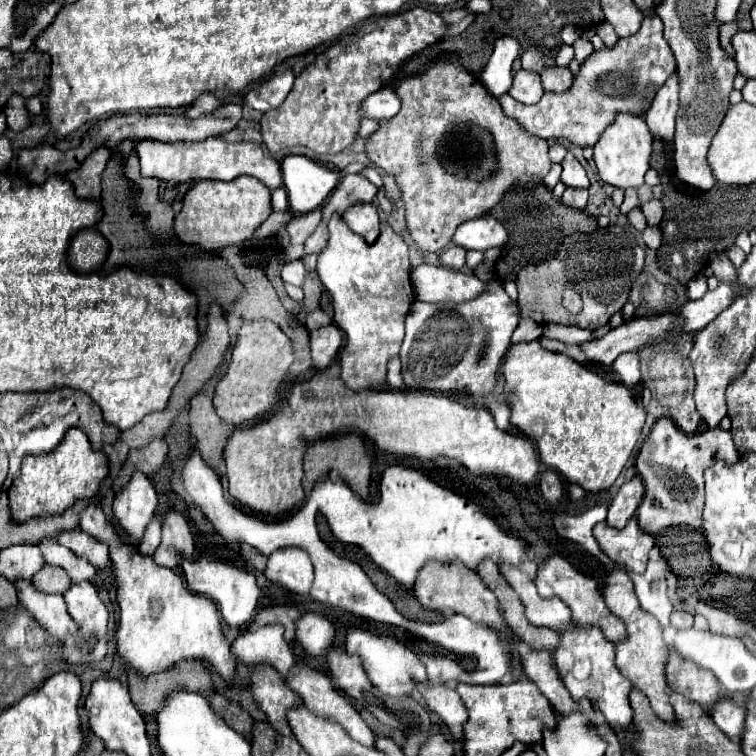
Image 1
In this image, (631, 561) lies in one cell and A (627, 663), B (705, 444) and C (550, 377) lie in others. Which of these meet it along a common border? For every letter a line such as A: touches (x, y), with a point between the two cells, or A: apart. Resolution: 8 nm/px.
A: touches (623, 568)
B: touches (641, 529)
C: apart

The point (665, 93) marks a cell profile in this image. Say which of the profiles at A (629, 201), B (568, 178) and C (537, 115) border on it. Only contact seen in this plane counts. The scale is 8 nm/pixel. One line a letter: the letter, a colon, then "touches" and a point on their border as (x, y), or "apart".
A: apart
B: apart
C: touches (657, 91)

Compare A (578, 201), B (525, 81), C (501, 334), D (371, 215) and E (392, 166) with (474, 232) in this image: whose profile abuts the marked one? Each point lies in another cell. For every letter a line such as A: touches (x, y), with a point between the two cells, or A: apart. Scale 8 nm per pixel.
A: apart
B: apart
C: apart
D: apart
E: touches (464, 222)

